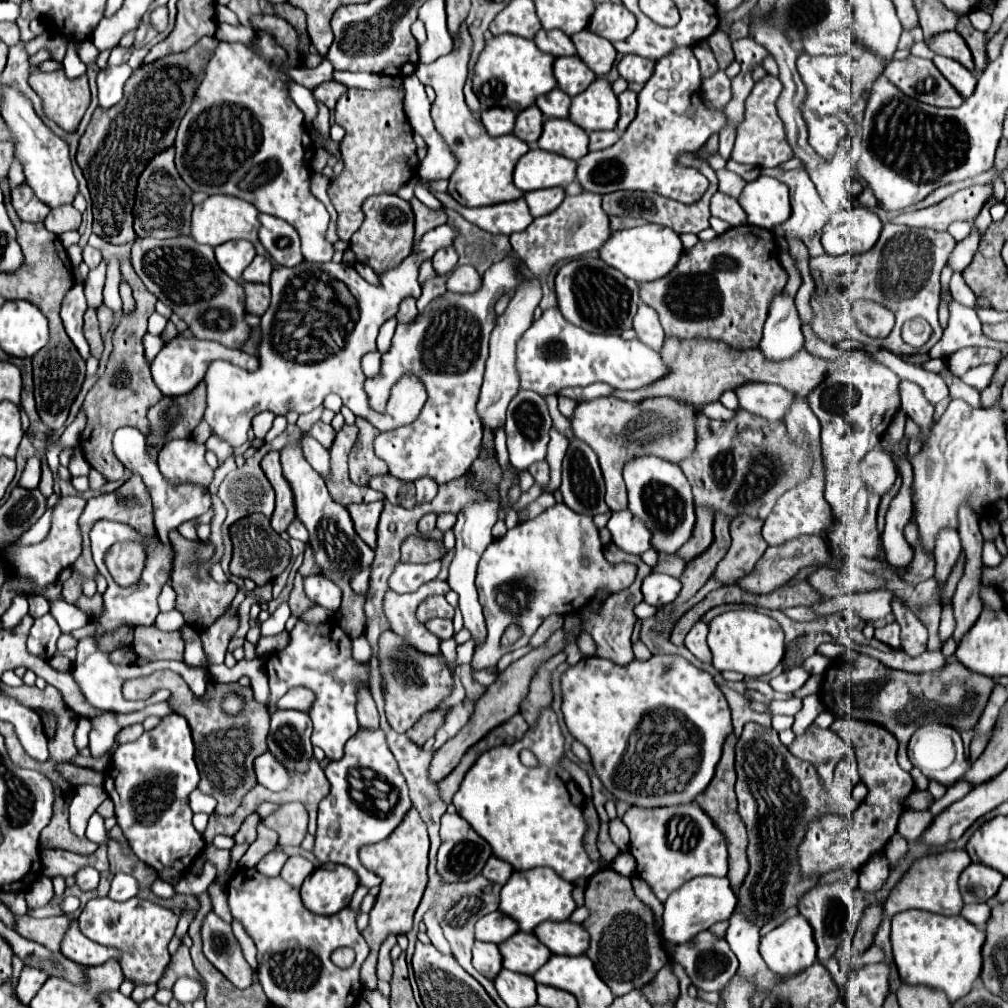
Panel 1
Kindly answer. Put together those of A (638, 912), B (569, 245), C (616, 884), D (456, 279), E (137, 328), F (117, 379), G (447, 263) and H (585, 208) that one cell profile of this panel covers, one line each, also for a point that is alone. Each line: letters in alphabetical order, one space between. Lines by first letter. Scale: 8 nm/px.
A C
B H
D
E F
G

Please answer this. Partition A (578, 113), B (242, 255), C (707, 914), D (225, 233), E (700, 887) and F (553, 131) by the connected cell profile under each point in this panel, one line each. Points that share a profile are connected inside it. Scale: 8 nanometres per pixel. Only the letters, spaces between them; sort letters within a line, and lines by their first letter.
A
B
C E
D
F

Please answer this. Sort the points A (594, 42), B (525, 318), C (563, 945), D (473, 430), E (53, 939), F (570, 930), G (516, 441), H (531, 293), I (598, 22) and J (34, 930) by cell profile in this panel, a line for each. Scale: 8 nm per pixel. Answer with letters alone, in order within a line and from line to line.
A
B H
C F
D
E J
G
I

